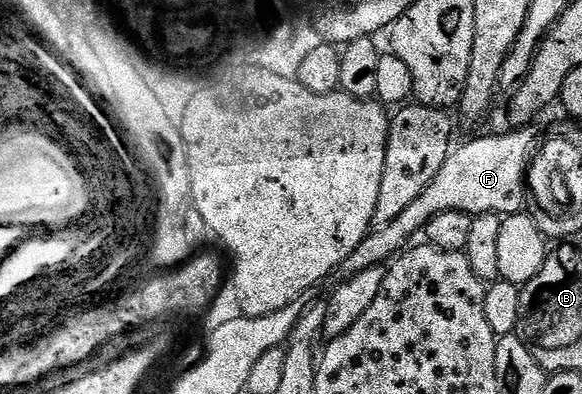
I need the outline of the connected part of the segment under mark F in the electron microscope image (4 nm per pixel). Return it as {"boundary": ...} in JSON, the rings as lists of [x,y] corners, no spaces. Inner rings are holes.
{"boundary":[[[511,129],[508,135],[483,135],[480,139],[471,139],[468,143],[463,143],[452,149],[447,155],[445,165],[441,165],[441,173],[429,181],[429,185],[421,197],[415,201],[403,213],[393,217],[393,221],[380,223],[374,229],[367,232],[366,237],[353,249],[349,257],[339,266],[338,274],[343,279],[353,277],[357,273],[362,273],[364,269],[382,267],[388,261],[394,260],[400,253],[408,250],[411,238],[415,234],[422,232],[429,220],[439,211],[460,211],[472,217],[476,215],[498,215],[506,217],[508,215],[518,215],[524,210],[523,197],[525,201],[525,184],[528,182],[528,166],[537,151],[537,142],[531,129]]]}

